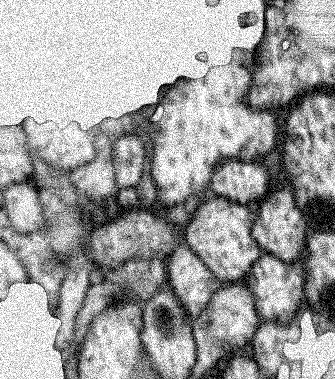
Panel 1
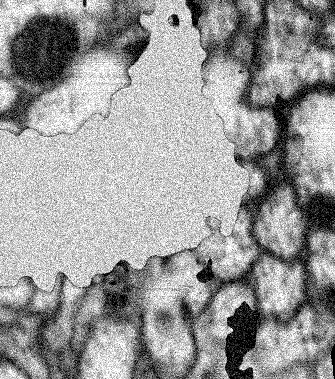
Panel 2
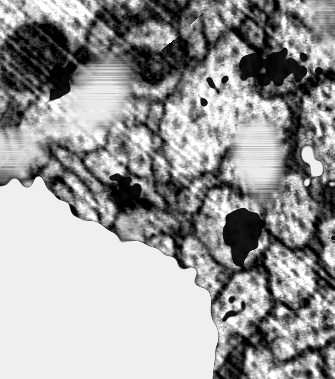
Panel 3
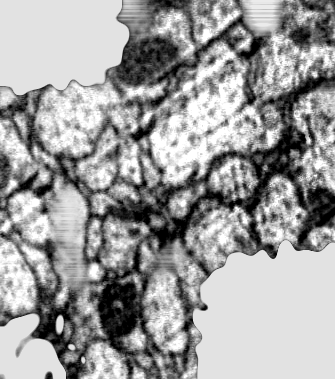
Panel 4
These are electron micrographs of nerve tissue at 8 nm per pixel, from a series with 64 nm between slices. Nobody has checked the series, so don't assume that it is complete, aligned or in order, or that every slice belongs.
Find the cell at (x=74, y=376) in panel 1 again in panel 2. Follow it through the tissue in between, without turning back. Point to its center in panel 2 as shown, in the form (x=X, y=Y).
(x=68, y=359)

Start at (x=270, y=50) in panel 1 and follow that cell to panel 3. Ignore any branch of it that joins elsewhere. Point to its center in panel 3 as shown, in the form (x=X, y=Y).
(x=300, y=46)

